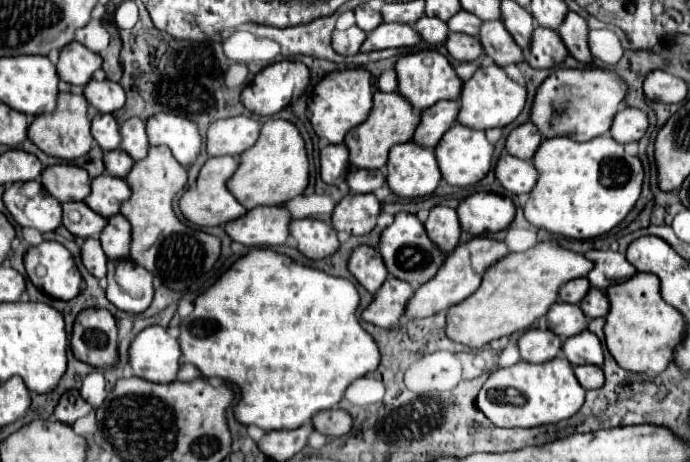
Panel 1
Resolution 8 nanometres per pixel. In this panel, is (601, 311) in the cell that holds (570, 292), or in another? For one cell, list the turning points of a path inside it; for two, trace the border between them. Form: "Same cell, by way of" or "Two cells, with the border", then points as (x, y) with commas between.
Two cells, with the border (580, 305), (581, 301), (583, 301), (584, 299), (584, 296), (587, 295), (589, 289), (592, 286)

